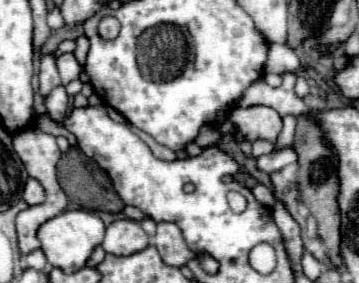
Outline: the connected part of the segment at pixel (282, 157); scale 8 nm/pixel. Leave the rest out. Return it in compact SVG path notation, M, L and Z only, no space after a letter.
M285 148L285 150L279 150L279 152L271 152L271 154L259 156L257 158L257 168L269 174L269 172L277 172L277 170L285 168L287 164L293 164L295 160L297 160L295 150L293 148Z

